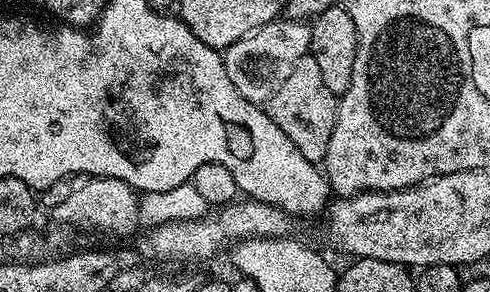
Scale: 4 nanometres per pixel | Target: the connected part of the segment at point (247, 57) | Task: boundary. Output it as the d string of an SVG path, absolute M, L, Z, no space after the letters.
M281 17L239 37L239 41L224 48L227 77L231 77L231 85L239 89L239 97L258 105L268 104L275 88L287 77L287 73L291 73L295 61L309 54L309 29L308 22Z

